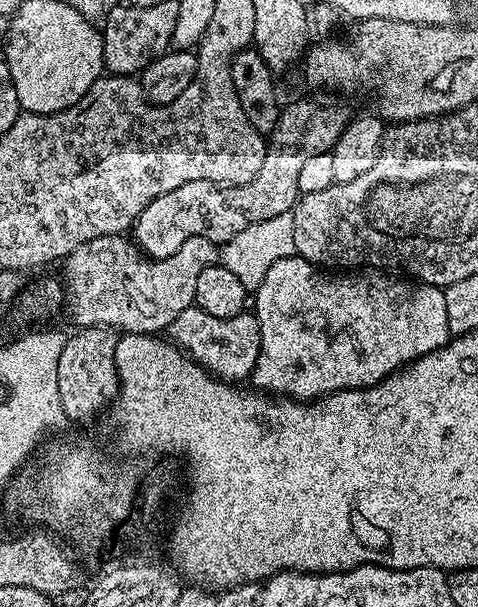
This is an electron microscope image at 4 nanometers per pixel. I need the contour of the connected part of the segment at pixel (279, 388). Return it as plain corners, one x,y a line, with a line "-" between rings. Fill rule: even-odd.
296,254
289,258
281,258
281,262
273,262
273,266
269,266
269,274
265,274
265,282
261,282
261,286
254,289
253,311
261,326
261,350
253,373
254,387
258,391
264,394
282,394
300,402
311,402
326,393
340,392
346,388
372,388
374,384
380,384
386,376
393,375
400,368
407,367
417,358
442,348
447,343
449,333
445,322
445,294
436,284
416,282
414,279
400,278
398,275
382,276
379,273
382,271
379,270
359,270
354,274
339,274
343,276
330,276
327,272
330,271
324,270
318,264
311,264
304,256

